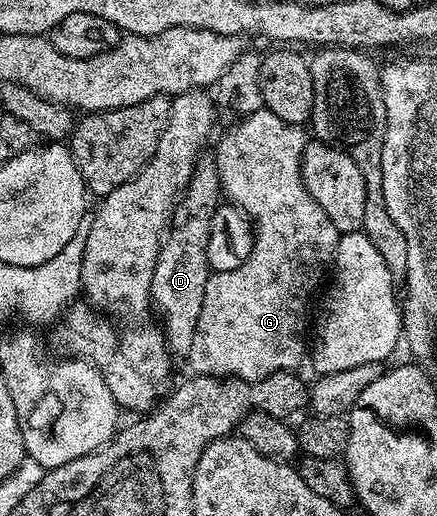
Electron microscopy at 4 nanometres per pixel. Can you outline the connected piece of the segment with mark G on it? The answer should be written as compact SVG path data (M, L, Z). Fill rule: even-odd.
M262 108L254 113L244 114L240 118L238 125L233 125L221 137L221 142L217 145L215 160L217 162L217 177L221 180L221 187L224 196L238 209L249 214L250 218L255 219L255 232L253 235L253 246L247 255L247 259L241 262L235 271L223 271L222 273L213 273L207 283L207 291L203 291L203 307L199 311L199 323L195 327L195 339L191 339L191 351L187 355L187 361L194 374L204 375L207 377L220 377L222 379L236 379L238 381L258 381L272 373L283 373L286 371L296 370L297 364L307 357L307 333L305 337L305 320L310 320L311 309L309 313L309 300L313 297L313 292L317 289L317 284L321 281L321 276L326 276L330 268L333 252L337 250L337 238L339 236L335 223L327 219L327 211L311 199L307 187L301 178L301 152L305 150L307 144L307 133L302 126L285 123L279 119L267 108Z

